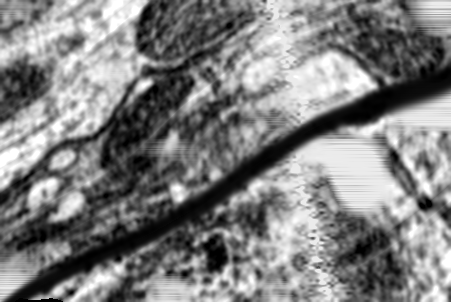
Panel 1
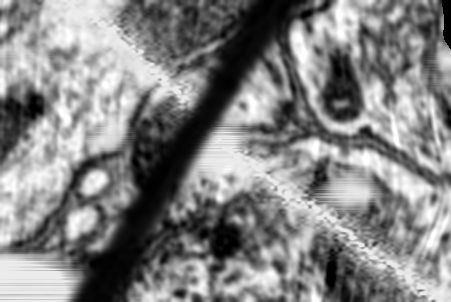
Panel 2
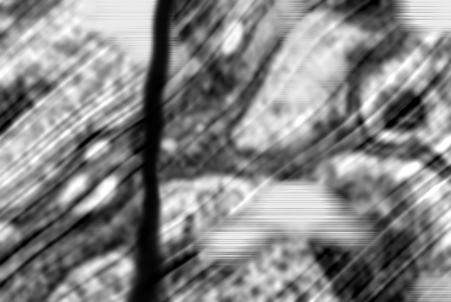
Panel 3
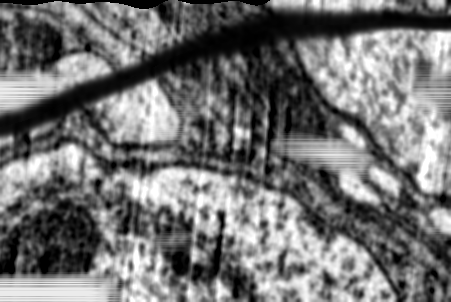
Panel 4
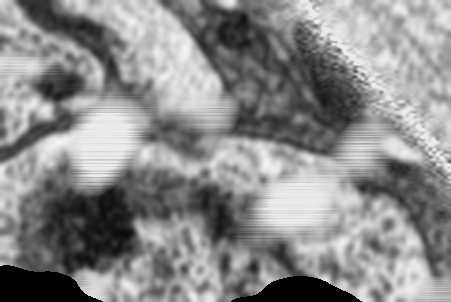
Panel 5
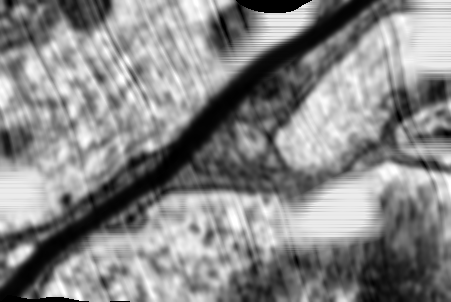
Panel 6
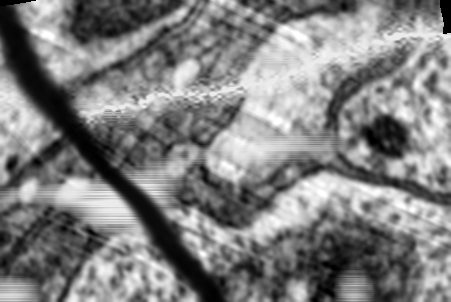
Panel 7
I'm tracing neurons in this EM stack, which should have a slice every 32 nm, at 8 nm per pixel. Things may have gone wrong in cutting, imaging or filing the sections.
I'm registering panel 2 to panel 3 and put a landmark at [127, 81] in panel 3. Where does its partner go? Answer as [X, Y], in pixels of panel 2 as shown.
[111, 95]

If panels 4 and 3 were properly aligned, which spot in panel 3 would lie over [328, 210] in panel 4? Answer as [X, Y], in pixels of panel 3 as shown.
[129, 219]

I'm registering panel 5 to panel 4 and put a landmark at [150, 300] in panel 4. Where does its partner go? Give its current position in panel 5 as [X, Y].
[192, 260]

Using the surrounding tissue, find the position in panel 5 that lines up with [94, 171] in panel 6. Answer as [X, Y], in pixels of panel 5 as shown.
[440, 124]

